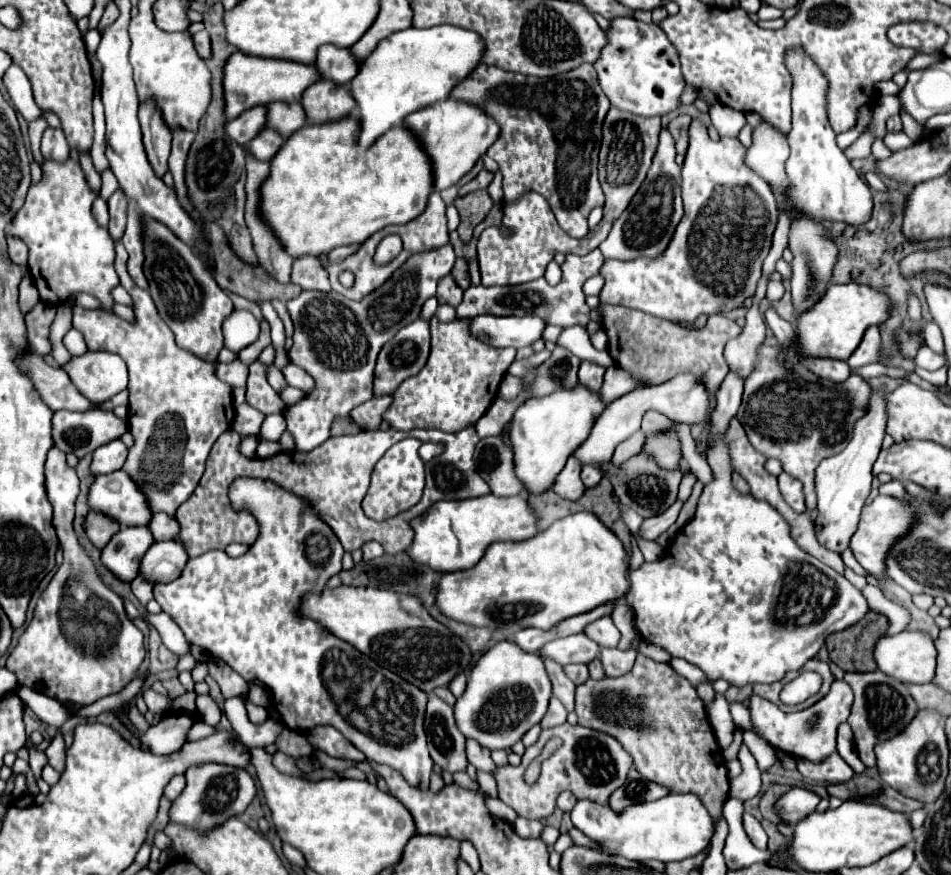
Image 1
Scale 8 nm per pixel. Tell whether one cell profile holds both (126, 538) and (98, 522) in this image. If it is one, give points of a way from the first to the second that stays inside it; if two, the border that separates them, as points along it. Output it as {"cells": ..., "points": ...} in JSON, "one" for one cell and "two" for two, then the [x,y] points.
{"cells":"two","points":[[102,550],[107,546],[107,543],[109,543],[109,541],[113,538],[113,535],[117,534],[117,531],[119,531],[121,525]]}

